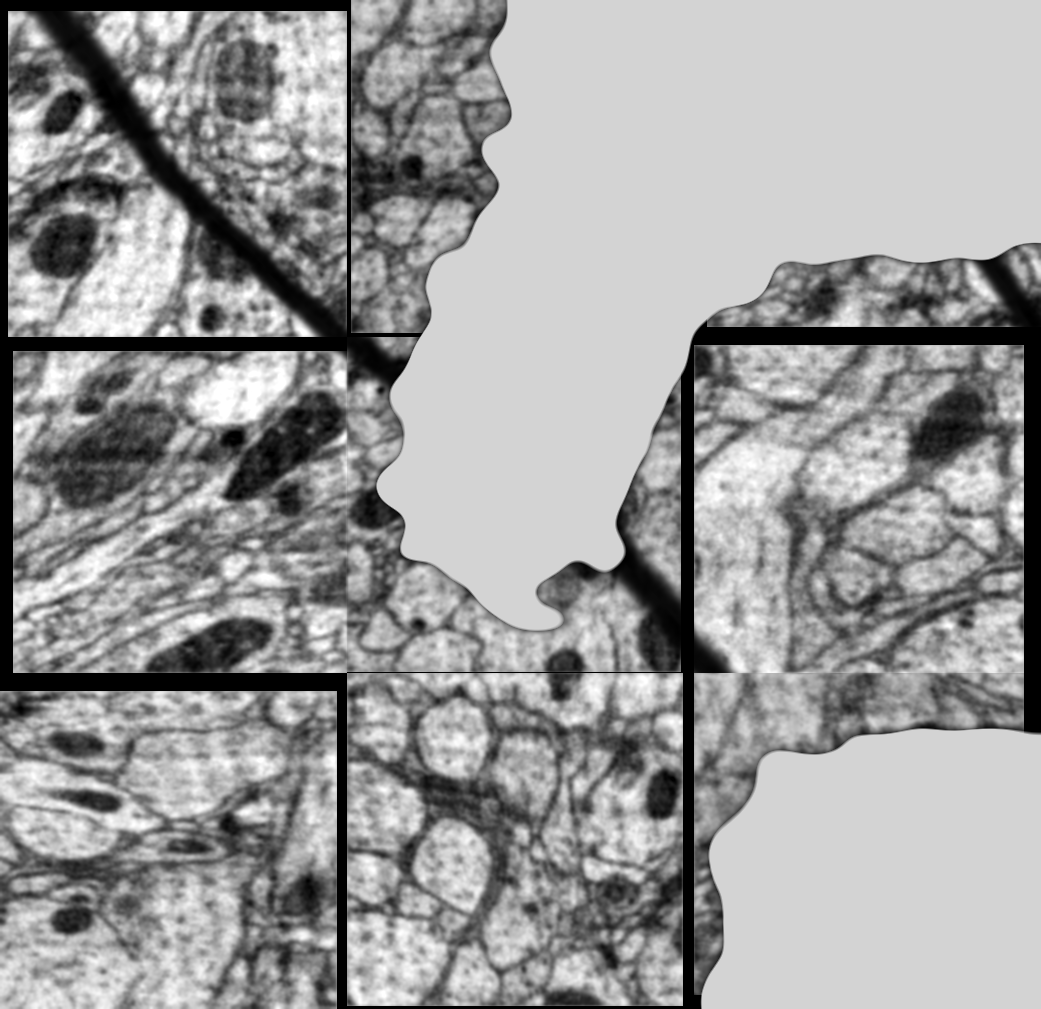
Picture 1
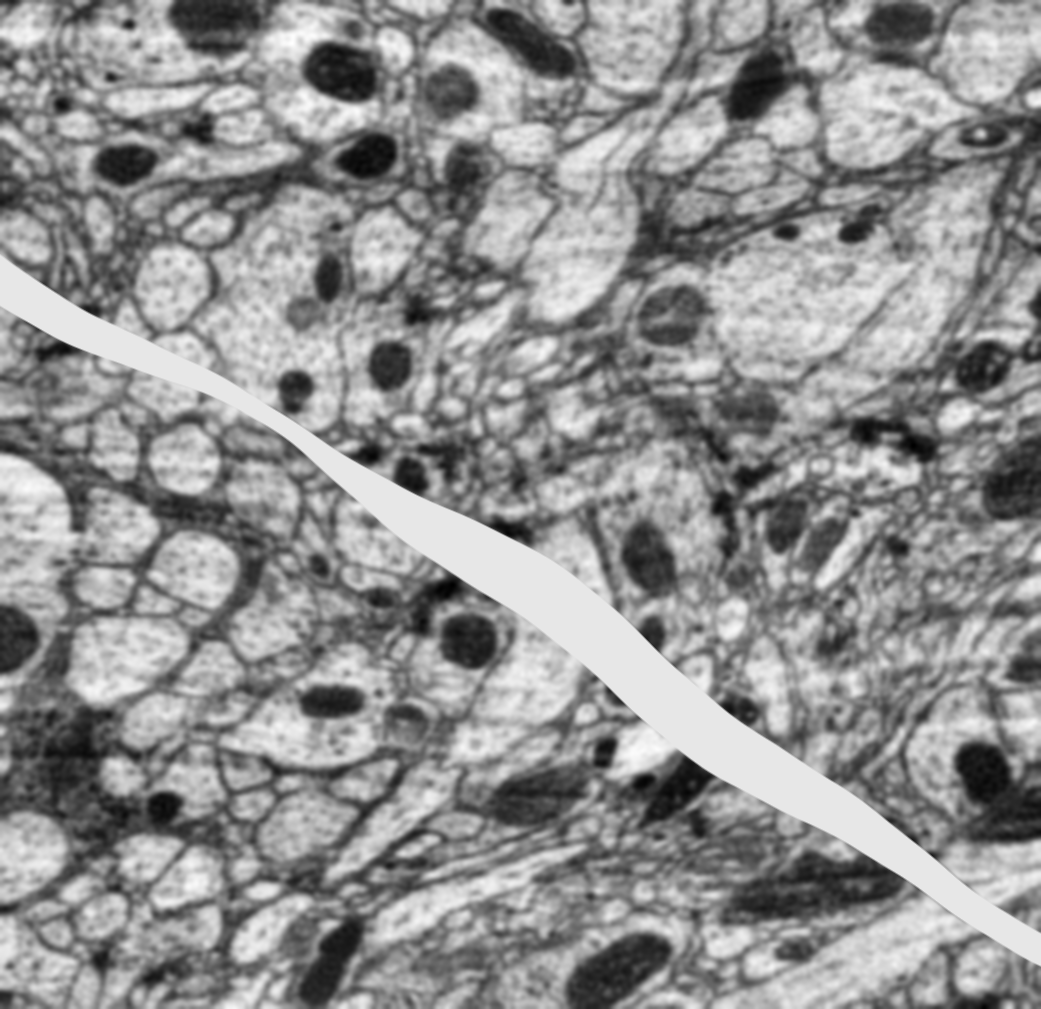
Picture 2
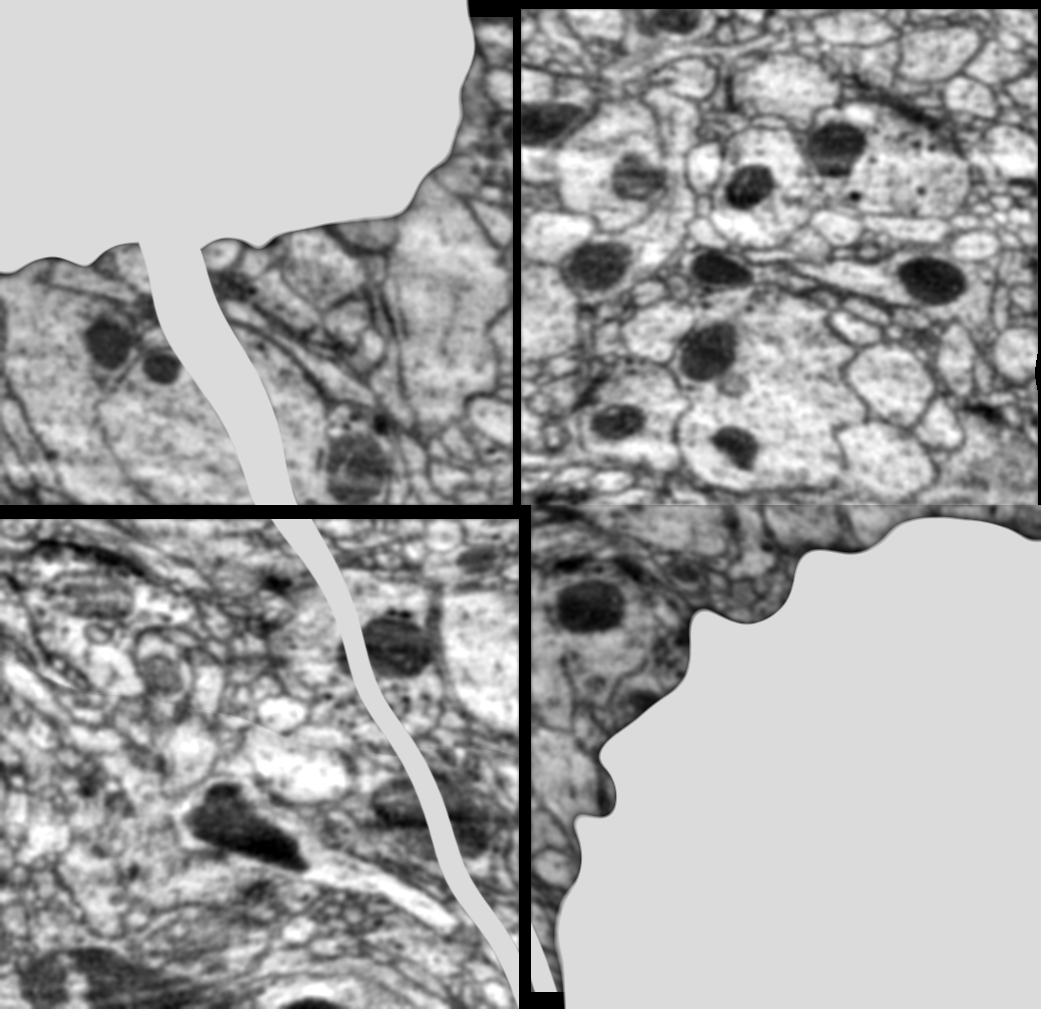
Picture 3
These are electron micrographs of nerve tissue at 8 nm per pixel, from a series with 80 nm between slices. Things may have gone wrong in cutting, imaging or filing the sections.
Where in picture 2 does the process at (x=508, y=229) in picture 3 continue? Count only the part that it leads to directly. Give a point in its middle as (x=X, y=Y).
(x=581, y=126)

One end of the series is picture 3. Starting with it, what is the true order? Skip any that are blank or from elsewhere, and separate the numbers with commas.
3, 1, 2

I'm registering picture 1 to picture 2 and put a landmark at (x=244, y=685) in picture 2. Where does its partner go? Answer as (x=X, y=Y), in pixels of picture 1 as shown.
(x=475, y=26)

